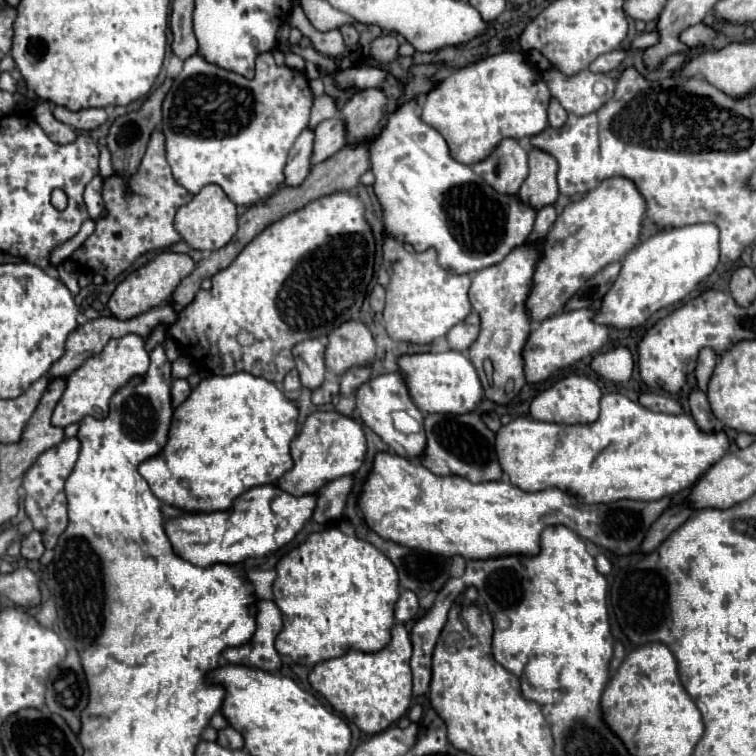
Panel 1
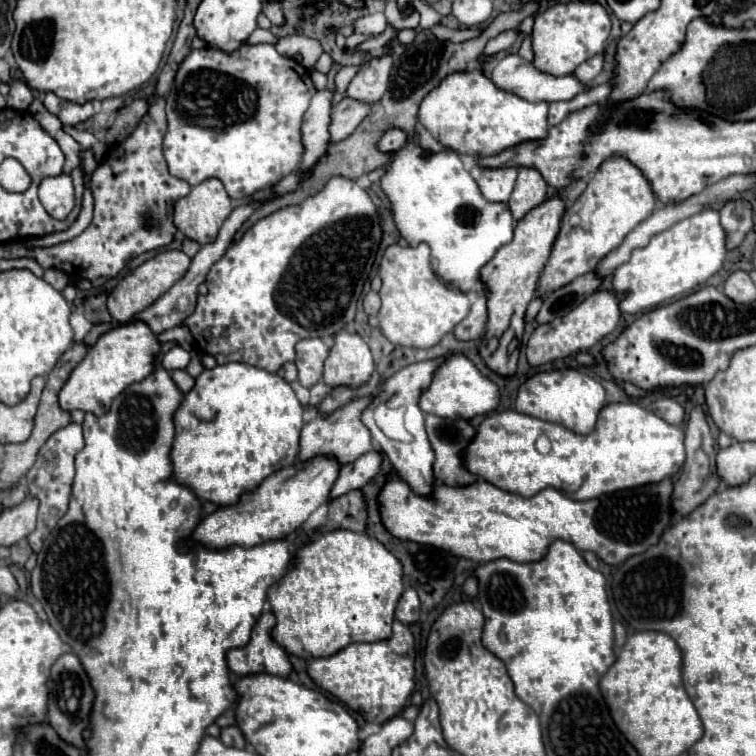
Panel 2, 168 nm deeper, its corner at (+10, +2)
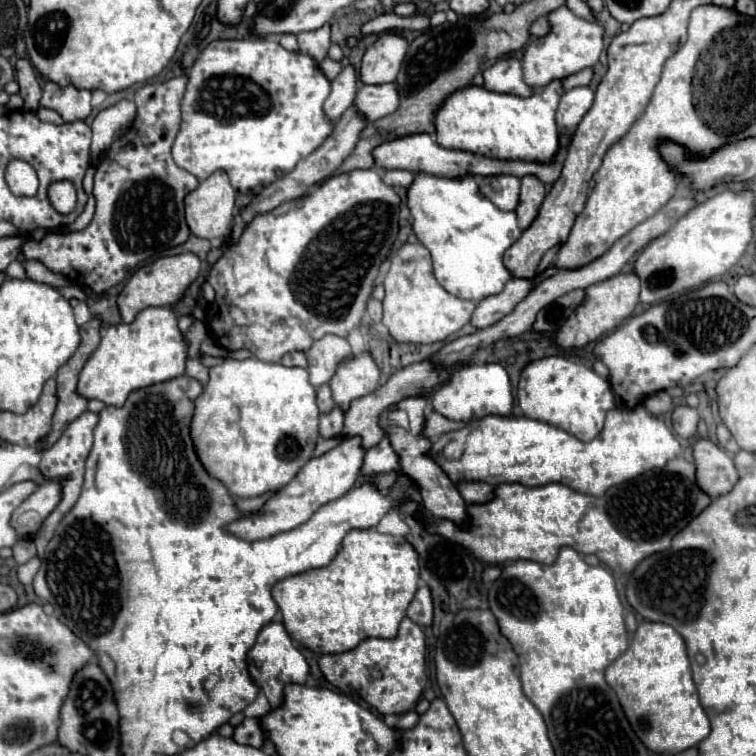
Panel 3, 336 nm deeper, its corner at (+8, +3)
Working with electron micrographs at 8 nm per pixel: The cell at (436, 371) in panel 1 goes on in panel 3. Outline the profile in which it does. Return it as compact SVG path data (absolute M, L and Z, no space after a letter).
M469 363L455 367L449 381L431 395L431 403L433 403L433 411L447 415L447 419L451 421L471 421L471 419L481 419L485 415L509 417L513 407L509 375L499 363L483 363L483 365Z

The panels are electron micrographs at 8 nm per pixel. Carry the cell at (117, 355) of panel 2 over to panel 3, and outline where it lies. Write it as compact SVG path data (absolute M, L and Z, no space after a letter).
M149 307L149 309L143 309L135 317L133 323L119 323L119 325L113 325L103 331L99 347L95 349L95 353L91 355L91 359L85 363L83 371L79 373L77 391L85 399L99 399L105 405L121 407L131 391L183 375L185 359L187 359L187 343L183 341L181 333L177 329L175 311L171 307Z

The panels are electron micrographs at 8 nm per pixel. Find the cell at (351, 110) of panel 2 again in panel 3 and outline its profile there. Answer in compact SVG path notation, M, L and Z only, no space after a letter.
M395 83L361 85L353 99L353 107L359 107L359 115L363 115L369 123L385 115L391 115L399 107Z

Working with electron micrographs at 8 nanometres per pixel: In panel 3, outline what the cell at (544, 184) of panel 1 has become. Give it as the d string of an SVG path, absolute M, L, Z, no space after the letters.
M525 175L521 179L521 197L519 207L515 209L517 221L521 229L527 229L535 215L539 213L539 207L545 199L545 185L535 175Z

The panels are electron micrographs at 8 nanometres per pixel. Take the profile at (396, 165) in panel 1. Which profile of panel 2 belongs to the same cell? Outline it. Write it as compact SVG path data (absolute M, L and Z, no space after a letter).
M385 132L385 136L381 138L381 148L385 148L385 152L397 152L397 160L389 164L387 174L381 178L381 186L387 198L391 200L393 218L401 236L409 242L409 246L417 246L421 242L429 244L431 268L441 282L465 294L485 292L485 284L481 282L479 270L495 256L501 246L505 246L513 238L513 218L509 206L487 202L481 196L477 182L463 168L463 162L455 154L433 152L431 156L423 156L425 150L417 144L413 144L413 148L405 148L405 132Z

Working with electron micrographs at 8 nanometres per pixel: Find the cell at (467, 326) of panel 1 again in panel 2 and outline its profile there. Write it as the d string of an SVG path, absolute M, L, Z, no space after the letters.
M479 294L471 304L469 316L457 324L455 336L459 340L479 340L487 326L487 294Z

